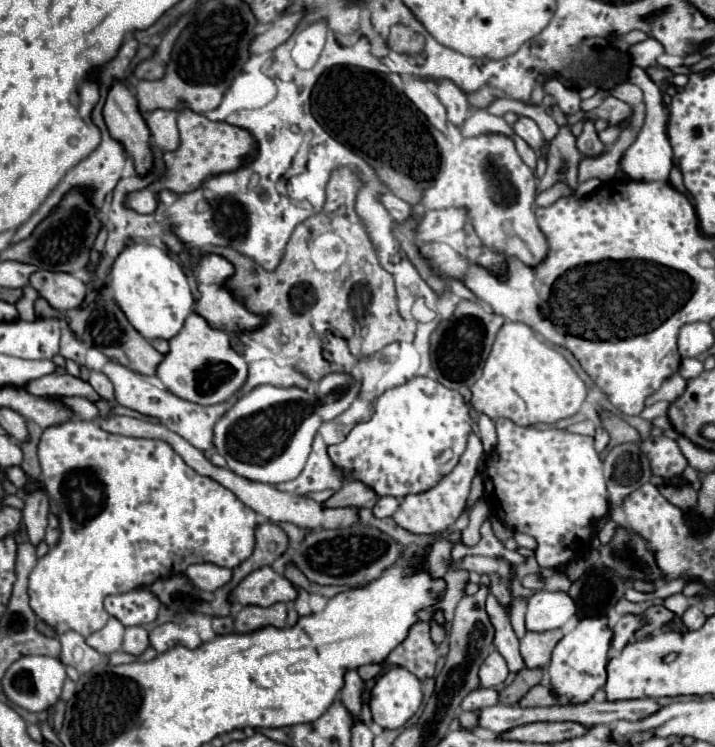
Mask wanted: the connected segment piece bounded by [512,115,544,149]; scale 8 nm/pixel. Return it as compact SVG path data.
M520 115L518 121L512 125L512 129L514 129L528 145L532 145L534 149L540 149L540 147L542 147L542 139L544 139L544 137L542 137L538 125L536 125L530 117Z

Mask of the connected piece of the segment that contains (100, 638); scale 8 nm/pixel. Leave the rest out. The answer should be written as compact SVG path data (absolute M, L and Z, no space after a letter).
M110 617L106 627L90 635L86 643L90 643L90 647L94 647L96 651L102 651L104 655L110 655L114 651L120 651L122 637L124 637L124 625L116 617Z

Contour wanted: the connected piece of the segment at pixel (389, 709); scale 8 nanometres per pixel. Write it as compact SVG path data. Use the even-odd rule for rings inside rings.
M394 667L382 675L370 699L374 723L384 729L402 727L422 703L422 681L404 667Z

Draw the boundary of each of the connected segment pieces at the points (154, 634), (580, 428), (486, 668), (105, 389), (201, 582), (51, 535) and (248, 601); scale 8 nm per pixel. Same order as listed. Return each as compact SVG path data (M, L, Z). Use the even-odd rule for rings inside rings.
M162 623L150 631L150 645L162 653L168 651L174 645L184 645L184 647L198 647L202 641L198 637L196 627L182 627L178 623Z
M586 419L586 421L580 421L580 423L574 423L568 427L568 431L574 431L574 433L582 433L582 435L594 435L596 433L596 423Z
M492 651L480 667L480 683L482 687L494 687L504 683L508 677L508 665L498 651Z
M92 371L88 383L90 383L90 385L92 385L92 387L94 387L106 401L114 401L114 387L112 387L110 379L108 379L104 373L100 373L100 371Z
M198 563L186 569L186 577L204 591L216 591L232 579L232 571L224 567L214 567L210 563Z
M48 515L48 527L46 527L44 541L48 543L48 547L54 547L54 543L58 541L58 519L54 515Z
M260 567L244 577L238 587L230 593L230 603L270 607L274 603L294 601L298 589L284 577L272 571L272 567Z

